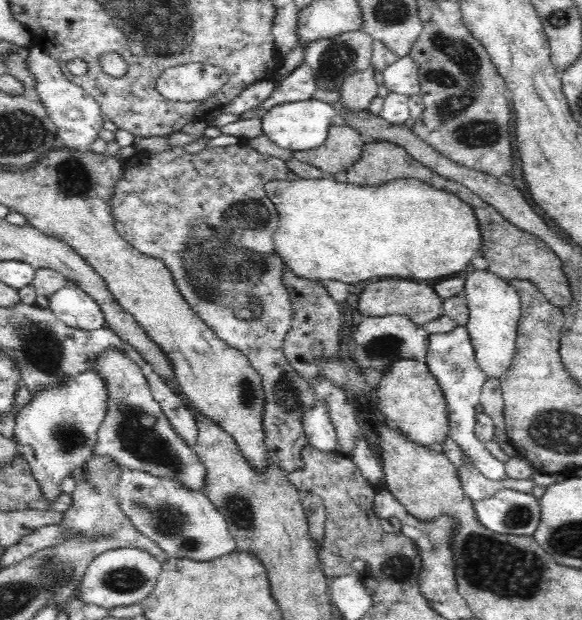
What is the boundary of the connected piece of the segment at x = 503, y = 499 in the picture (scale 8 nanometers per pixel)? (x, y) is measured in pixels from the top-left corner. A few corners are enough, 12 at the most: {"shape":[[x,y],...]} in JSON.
{"shape":[[501,489],[474,502],[495,534],[534,536],[540,498]]}

